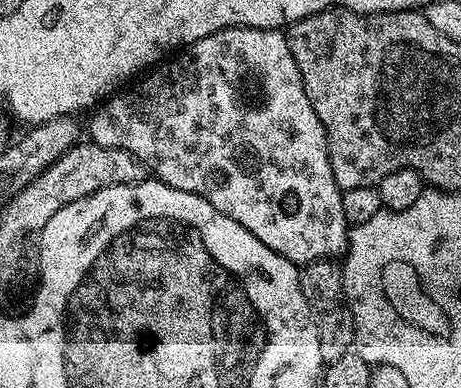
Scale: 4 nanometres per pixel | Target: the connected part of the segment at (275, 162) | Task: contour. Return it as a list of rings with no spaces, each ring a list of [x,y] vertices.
[[[220,29],[214,35],[206,35],[159,62],[151,72],[141,76],[135,83],[129,84],[123,91],[101,100],[95,106],[92,115],[88,121],[88,129],[86,125],[86,133],[95,145],[130,151],[130,155],[134,155],[136,160],[142,162],[159,181],[178,191],[190,191],[204,197],[214,208],[222,211],[222,215],[246,227],[250,235],[266,243],[266,247],[270,247],[288,261],[295,261],[297,266],[303,267],[309,261],[332,259],[345,252],[350,226],[342,215],[340,198],[342,190],[337,187],[334,171],[330,167],[328,140],[318,115],[314,115],[314,107],[310,107],[310,99],[306,99],[298,63],[294,63],[294,55],[290,55],[288,38],[280,29]]]

